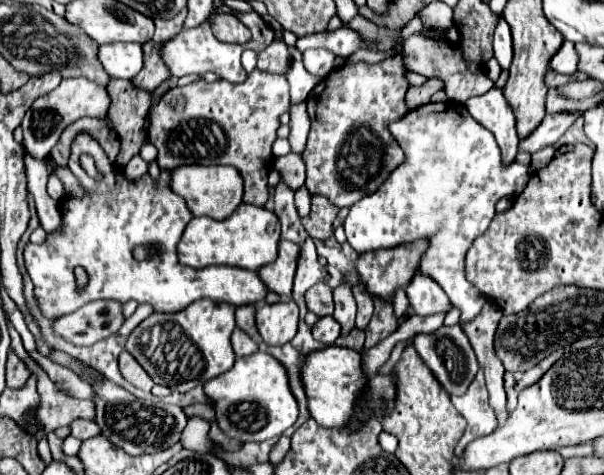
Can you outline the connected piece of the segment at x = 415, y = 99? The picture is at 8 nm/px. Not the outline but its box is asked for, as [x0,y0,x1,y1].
[405,79,443,109]

